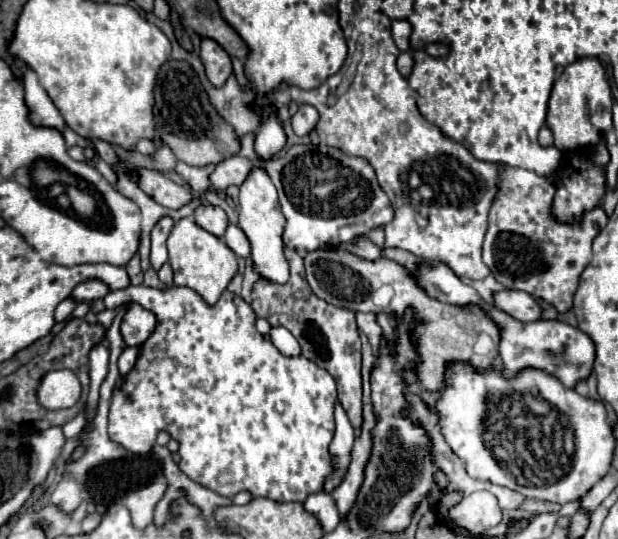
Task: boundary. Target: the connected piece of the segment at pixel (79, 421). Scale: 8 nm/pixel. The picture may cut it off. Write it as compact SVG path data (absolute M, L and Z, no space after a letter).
M79 412L73 420L69 420L69 422L63 426L63 434L65 434L65 438L67 438L67 440L69 440L69 438L75 438L75 436L83 430L83 426L85 426L85 414Z

